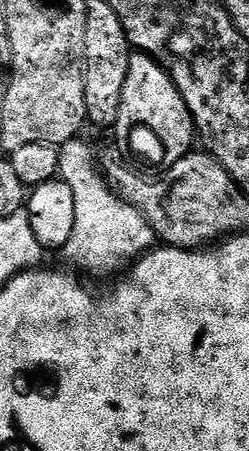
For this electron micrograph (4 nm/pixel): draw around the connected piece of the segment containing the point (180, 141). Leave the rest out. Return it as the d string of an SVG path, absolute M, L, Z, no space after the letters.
M142 53L132 54L129 61L129 77L125 77L125 89L121 93L121 113L113 128L115 143L121 150L131 147L131 134L138 127L148 127L159 142L159 152L151 159L152 172L162 173L168 167L177 165L193 149L196 142L195 122L191 120L189 109L177 89L177 85L167 76L167 71L157 62Z

